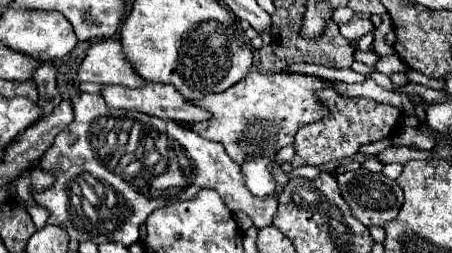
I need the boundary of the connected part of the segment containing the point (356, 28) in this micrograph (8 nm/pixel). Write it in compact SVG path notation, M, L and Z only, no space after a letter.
M352 16L350 22L346 24L340 24L340 34L348 40L360 40L368 30L372 28L372 22L366 20L366 18L360 18L360 16Z

